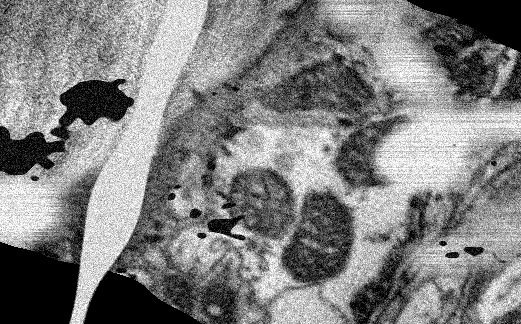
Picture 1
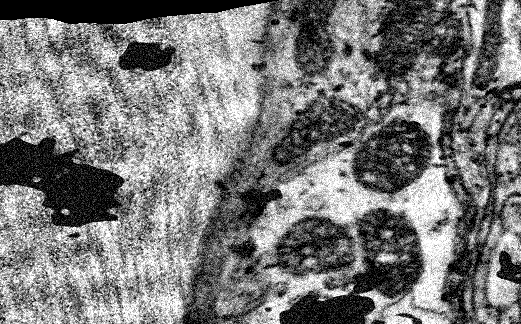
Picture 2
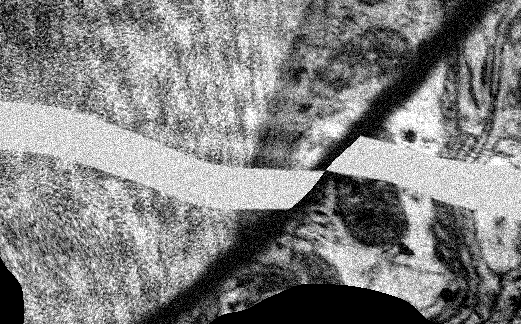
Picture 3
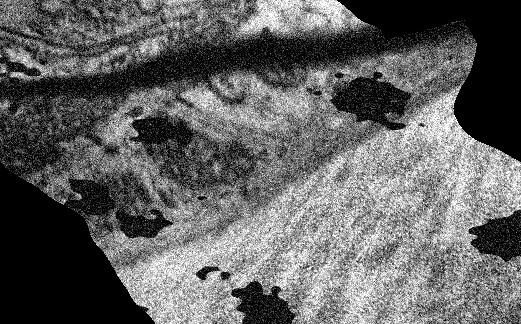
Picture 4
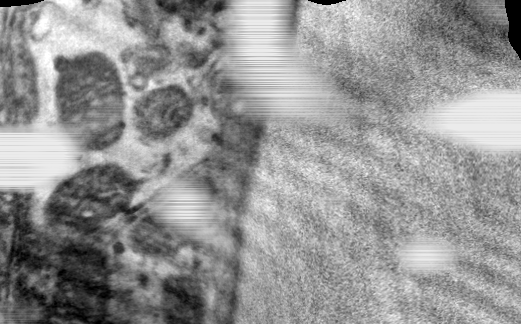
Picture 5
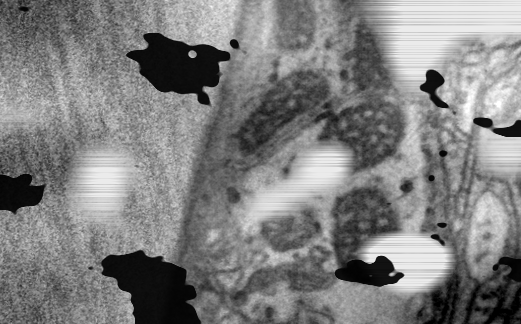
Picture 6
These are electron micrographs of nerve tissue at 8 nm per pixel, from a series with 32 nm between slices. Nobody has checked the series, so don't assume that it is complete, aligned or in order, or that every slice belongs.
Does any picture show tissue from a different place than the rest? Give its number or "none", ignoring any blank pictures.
none

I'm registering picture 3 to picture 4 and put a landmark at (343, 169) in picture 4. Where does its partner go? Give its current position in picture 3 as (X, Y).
(240, 154)

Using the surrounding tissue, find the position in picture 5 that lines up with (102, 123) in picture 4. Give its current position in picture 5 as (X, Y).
(111, 281)

